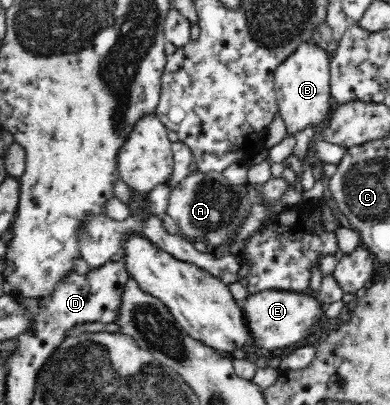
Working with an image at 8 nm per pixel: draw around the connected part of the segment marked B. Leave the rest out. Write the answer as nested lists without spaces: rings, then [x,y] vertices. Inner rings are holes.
[[[314,42],[302,44],[275,70],[274,90],[279,116],[283,118],[289,136],[299,134],[309,126],[319,126],[332,114],[330,66],[324,49]]]

